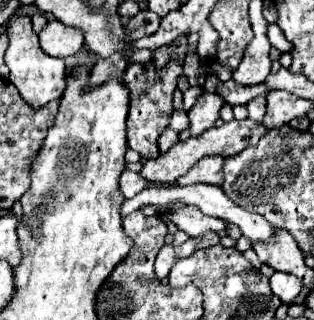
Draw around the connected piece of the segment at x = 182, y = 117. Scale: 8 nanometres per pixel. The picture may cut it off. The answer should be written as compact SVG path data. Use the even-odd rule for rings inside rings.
M178 89L174 93L174 109L170 117L170 127L176 131L184 131L188 127L188 117L186 117L186 111L182 109L182 93Z

